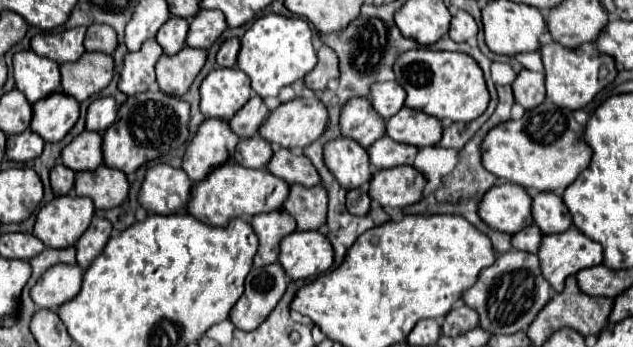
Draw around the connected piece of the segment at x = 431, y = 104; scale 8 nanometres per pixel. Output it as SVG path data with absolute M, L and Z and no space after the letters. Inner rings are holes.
M410 49L398 55L394 63L396 83L406 91L406 103L410 109L424 111L436 119L468 123L480 117L490 101L484 73L478 63L466 53L432 51L432 49Z

